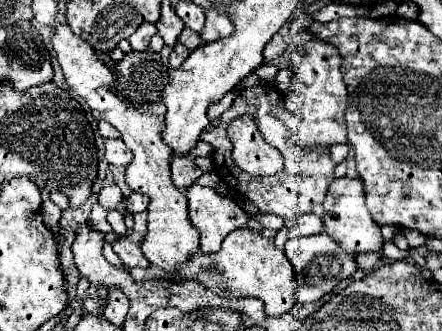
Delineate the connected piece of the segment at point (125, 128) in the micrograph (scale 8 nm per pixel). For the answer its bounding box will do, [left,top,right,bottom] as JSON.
[51,24,201,282]

